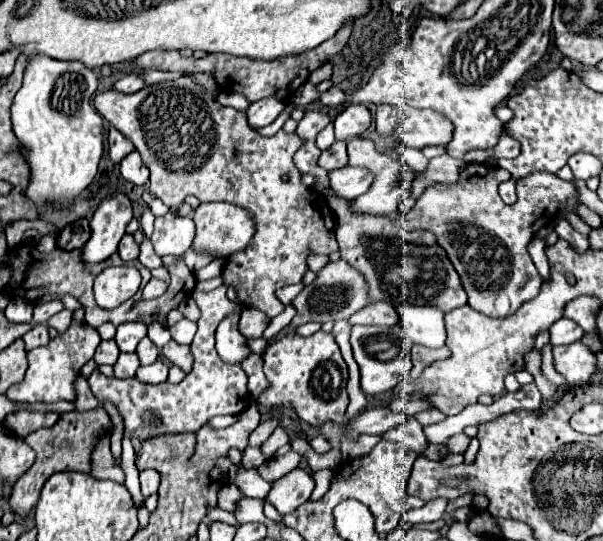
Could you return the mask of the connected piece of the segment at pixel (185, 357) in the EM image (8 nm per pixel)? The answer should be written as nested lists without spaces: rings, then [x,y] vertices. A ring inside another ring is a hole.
[[[170,340],[164,348],[162,348],[162,354],[178,368],[182,368],[186,374],[192,370],[192,352],[190,352],[190,346],[184,346],[184,344],[178,344],[174,340]]]

